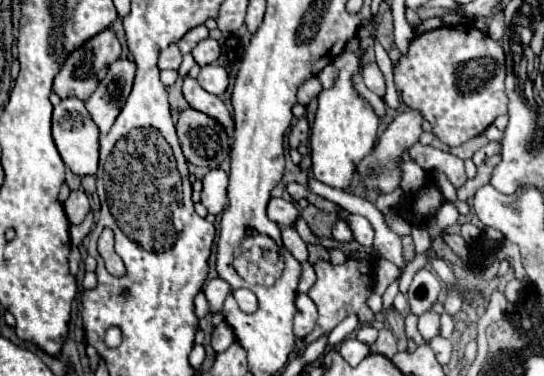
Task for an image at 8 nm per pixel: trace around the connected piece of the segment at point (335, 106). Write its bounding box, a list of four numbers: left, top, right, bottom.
[310,50,380,188]

